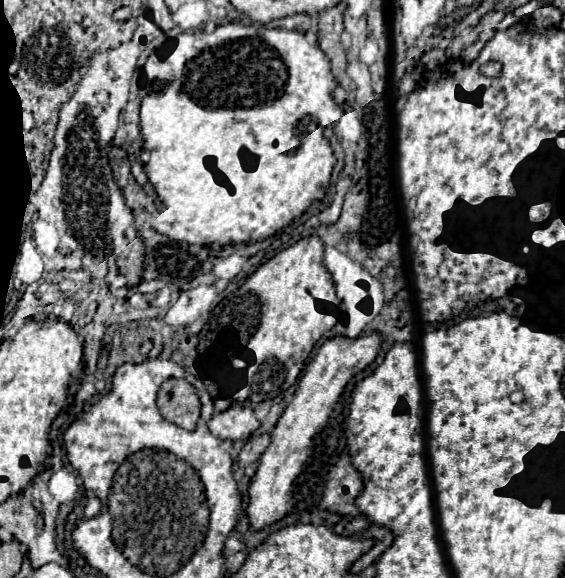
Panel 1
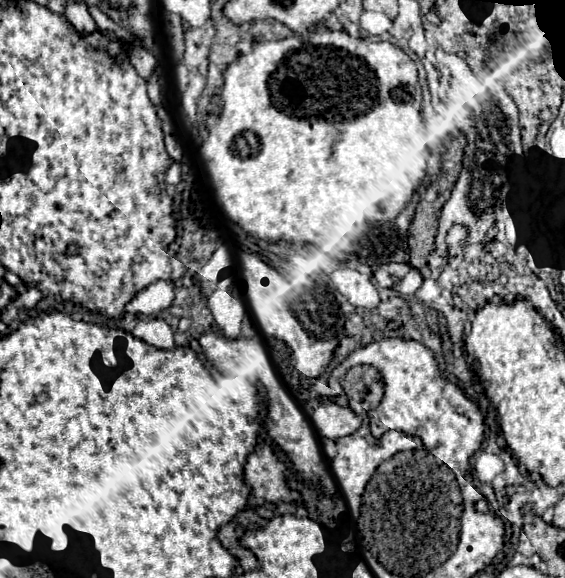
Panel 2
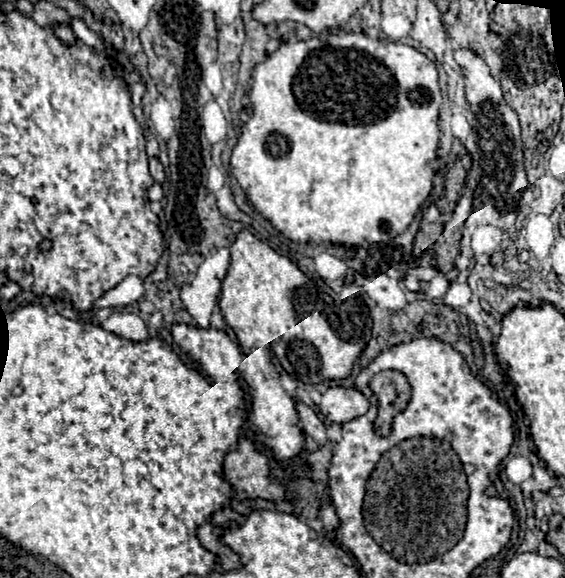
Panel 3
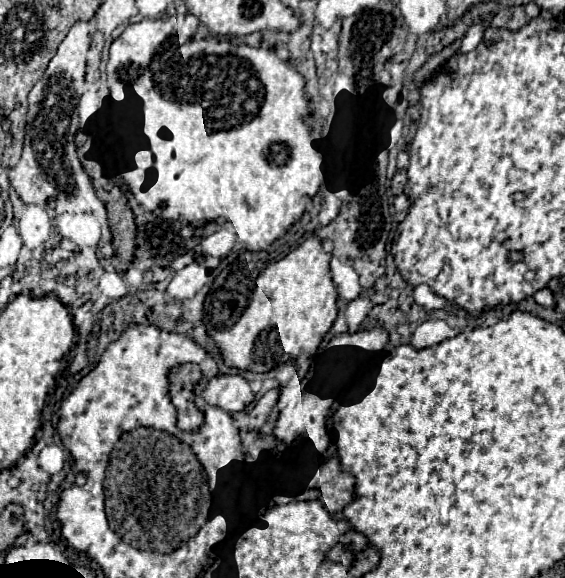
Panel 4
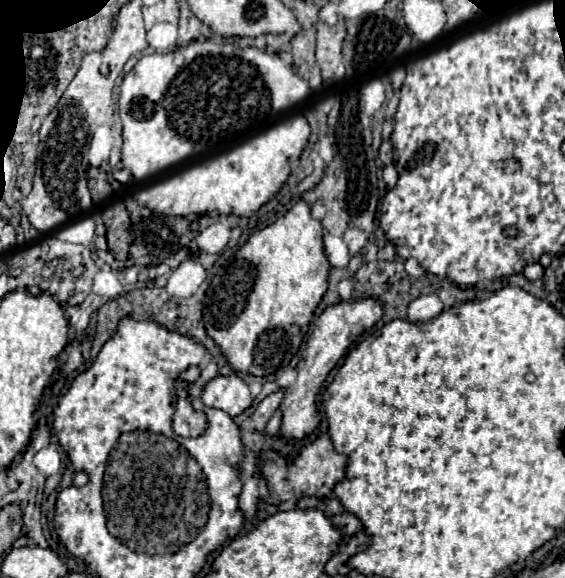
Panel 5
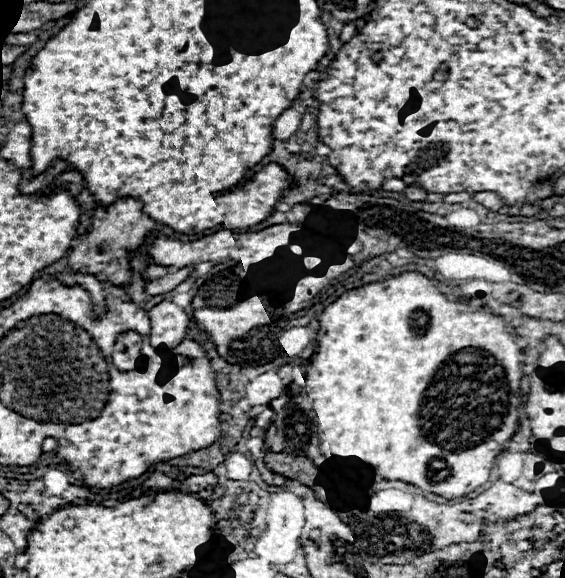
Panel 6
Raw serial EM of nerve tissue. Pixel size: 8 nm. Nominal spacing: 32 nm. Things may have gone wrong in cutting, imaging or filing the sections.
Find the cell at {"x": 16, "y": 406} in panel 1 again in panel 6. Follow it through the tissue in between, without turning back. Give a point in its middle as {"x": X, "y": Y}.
{"x": 142, "y": 541}

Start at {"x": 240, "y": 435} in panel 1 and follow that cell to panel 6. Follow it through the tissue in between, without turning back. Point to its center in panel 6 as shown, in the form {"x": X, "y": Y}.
{"x": 168, "y": 325}

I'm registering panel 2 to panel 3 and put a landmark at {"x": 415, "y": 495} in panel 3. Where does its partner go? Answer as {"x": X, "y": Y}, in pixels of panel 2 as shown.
{"x": 410, "y": 507}

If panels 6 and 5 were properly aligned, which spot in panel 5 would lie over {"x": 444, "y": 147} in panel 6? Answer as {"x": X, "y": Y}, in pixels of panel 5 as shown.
{"x": 438, "y": 139}

